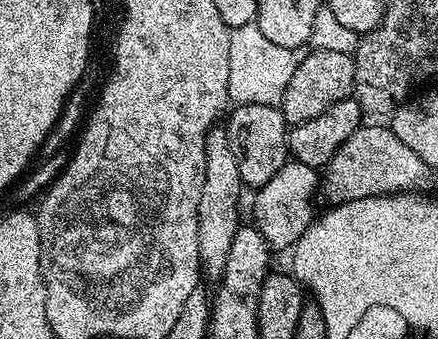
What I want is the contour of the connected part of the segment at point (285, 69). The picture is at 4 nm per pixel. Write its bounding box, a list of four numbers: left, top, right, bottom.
[228,22,298,107]

